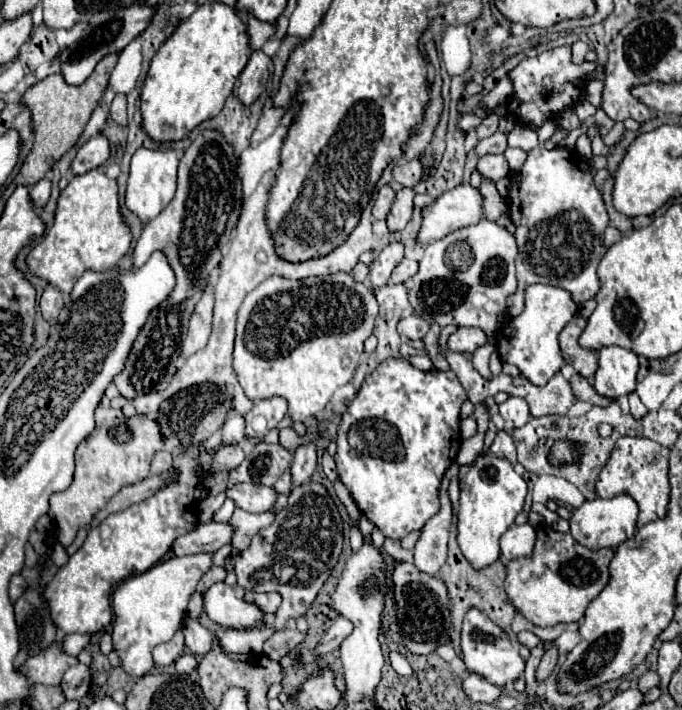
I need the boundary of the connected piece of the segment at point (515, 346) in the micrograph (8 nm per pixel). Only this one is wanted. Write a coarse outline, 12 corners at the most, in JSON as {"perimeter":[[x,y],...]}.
{"perimeter":[[547,284],[499,332],[499,358],[545,386],[565,364],[557,336],[579,306]]}

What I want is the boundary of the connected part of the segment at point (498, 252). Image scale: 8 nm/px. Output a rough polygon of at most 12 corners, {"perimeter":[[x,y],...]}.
{"perimeter":[[487,218],[425,246],[415,314],[493,336],[517,290],[513,234]]}

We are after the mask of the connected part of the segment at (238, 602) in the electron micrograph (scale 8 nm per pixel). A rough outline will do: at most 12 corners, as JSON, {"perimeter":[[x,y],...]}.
{"perimeter":[[225,582],[203,594],[207,616],[225,628],[265,622],[263,612]]}

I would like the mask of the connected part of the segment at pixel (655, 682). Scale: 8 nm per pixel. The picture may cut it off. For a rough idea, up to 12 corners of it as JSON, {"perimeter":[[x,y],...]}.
{"perimeter":[[647,672],[637,680],[641,694],[659,686],[659,674]]}

